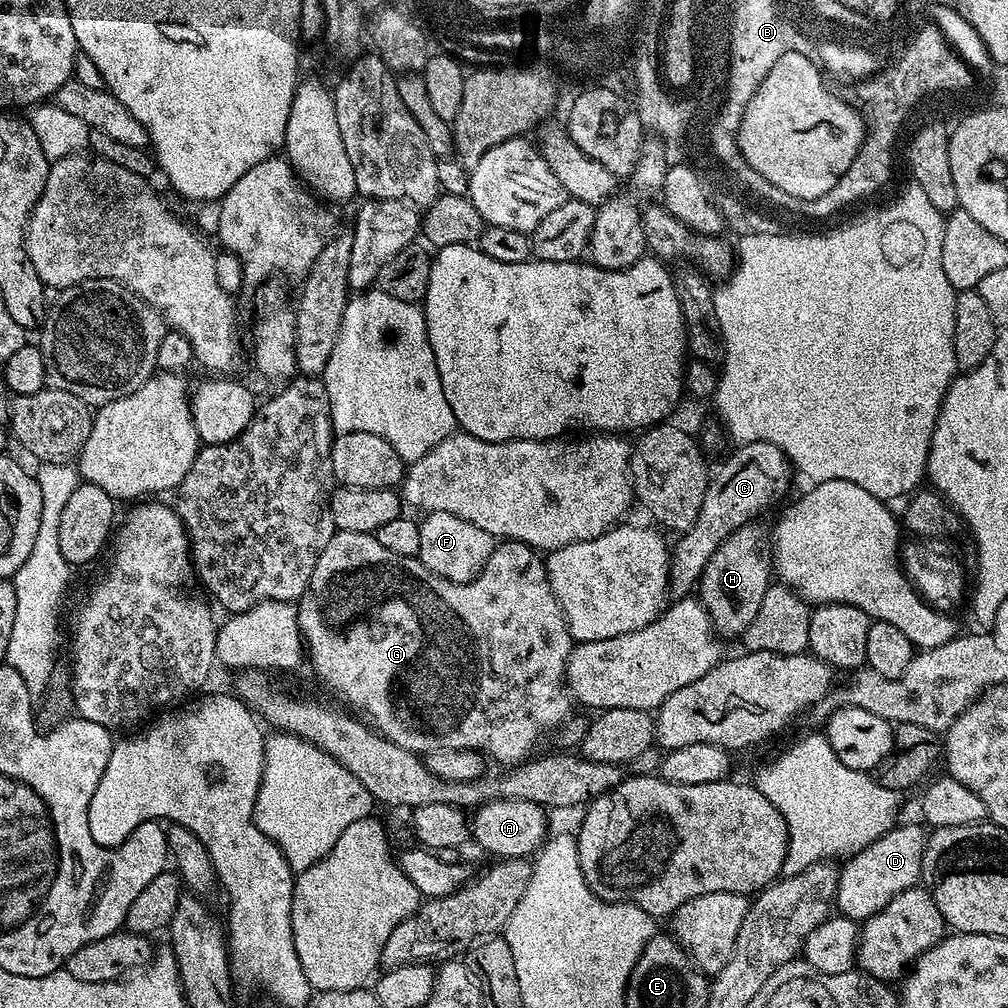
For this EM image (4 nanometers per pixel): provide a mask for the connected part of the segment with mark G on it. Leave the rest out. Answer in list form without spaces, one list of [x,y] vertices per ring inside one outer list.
[[[337,530],[330,542],[326,542],[326,550],[322,550],[318,566],[314,566],[314,574],[310,574],[308,588],[298,601],[296,617],[300,623],[300,634],[304,638],[307,663],[312,663],[317,678],[330,691],[337,692],[357,717],[367,721],[390,742],[411,752],[427,754],[439,748],[469,748],[472,752],[483,754],[489,761],[497,760],[500,766],[515,766],[529,759],[537,751],[536,743],[547,732],[555,733],[560,725],[573,715],[574,701],[566,687],[564,671],[574,641],[548,582],[545,561],[541,553],[529,544],[517,540],[503,541],[499,546],[493,547],[486,566],[475,580],[468,584],[458,584],[426,570],[424,563],[415,556],[402,558],[402,554],[393,554],[392,551],[386,550],[371,532]]]

